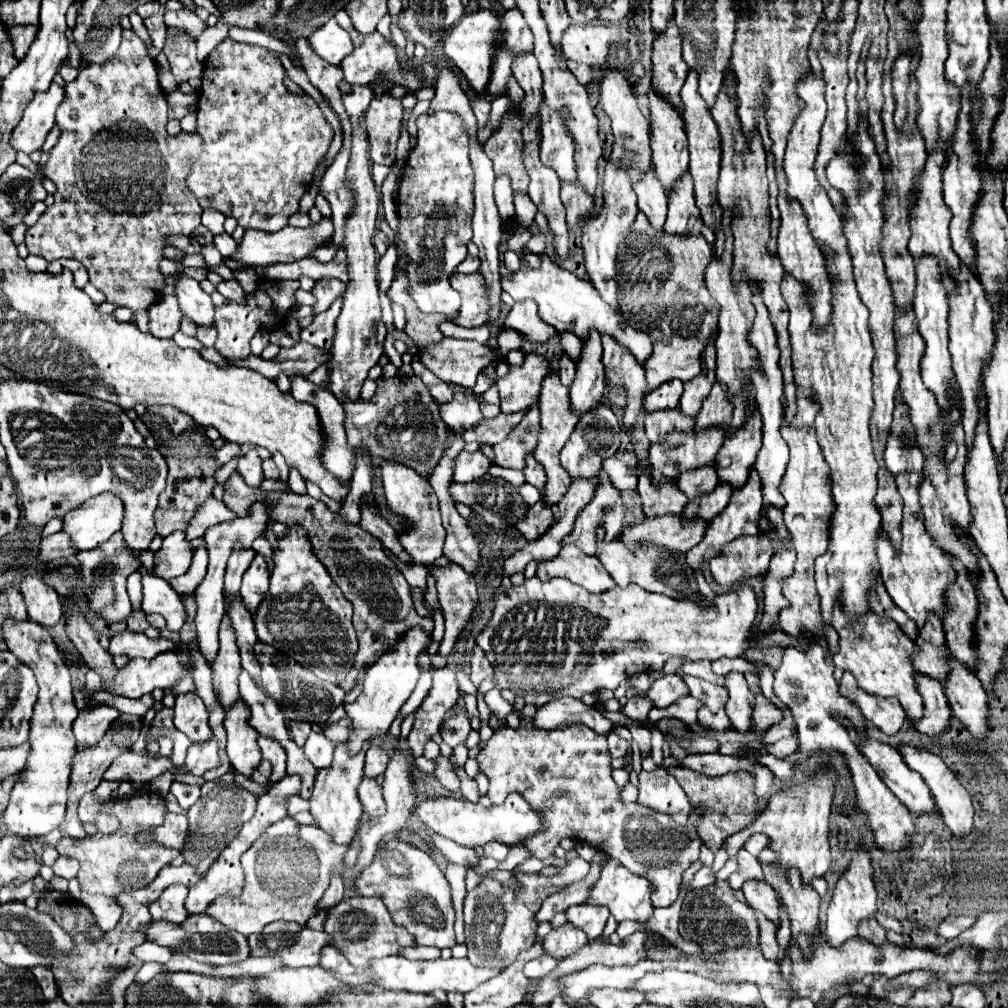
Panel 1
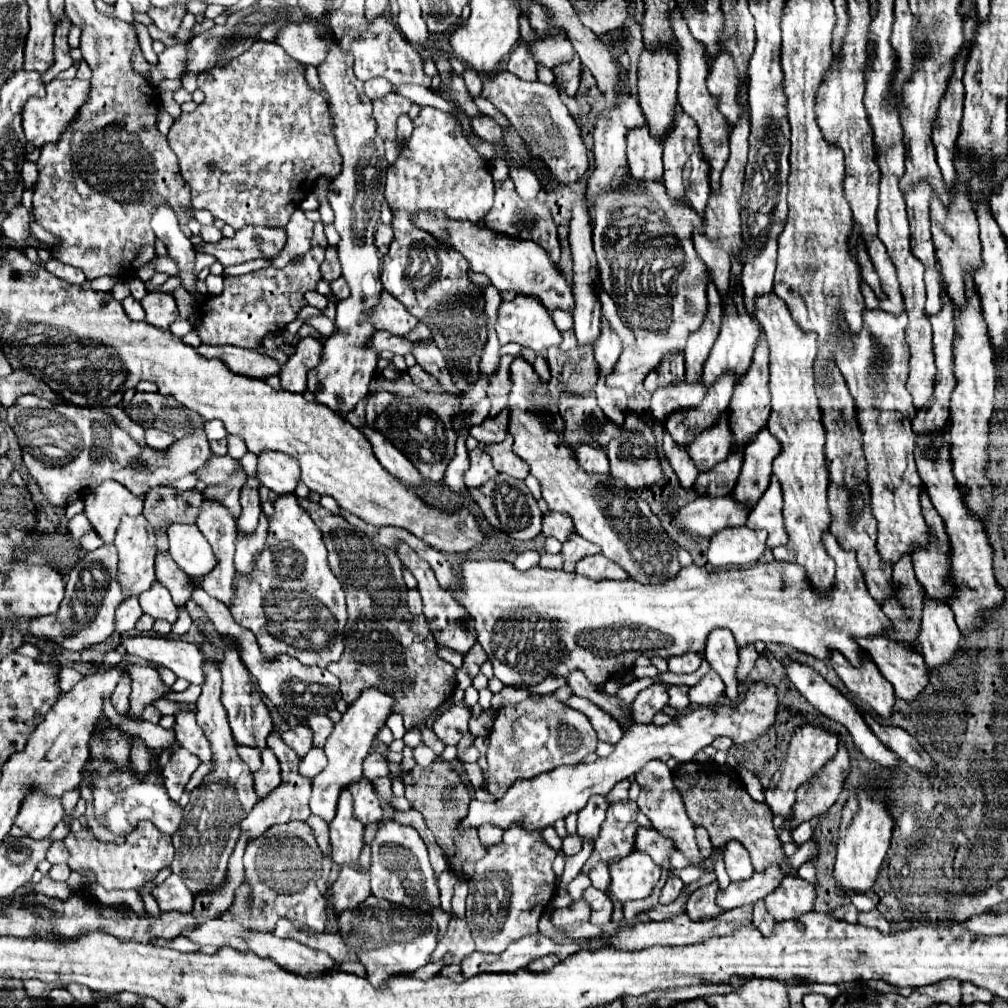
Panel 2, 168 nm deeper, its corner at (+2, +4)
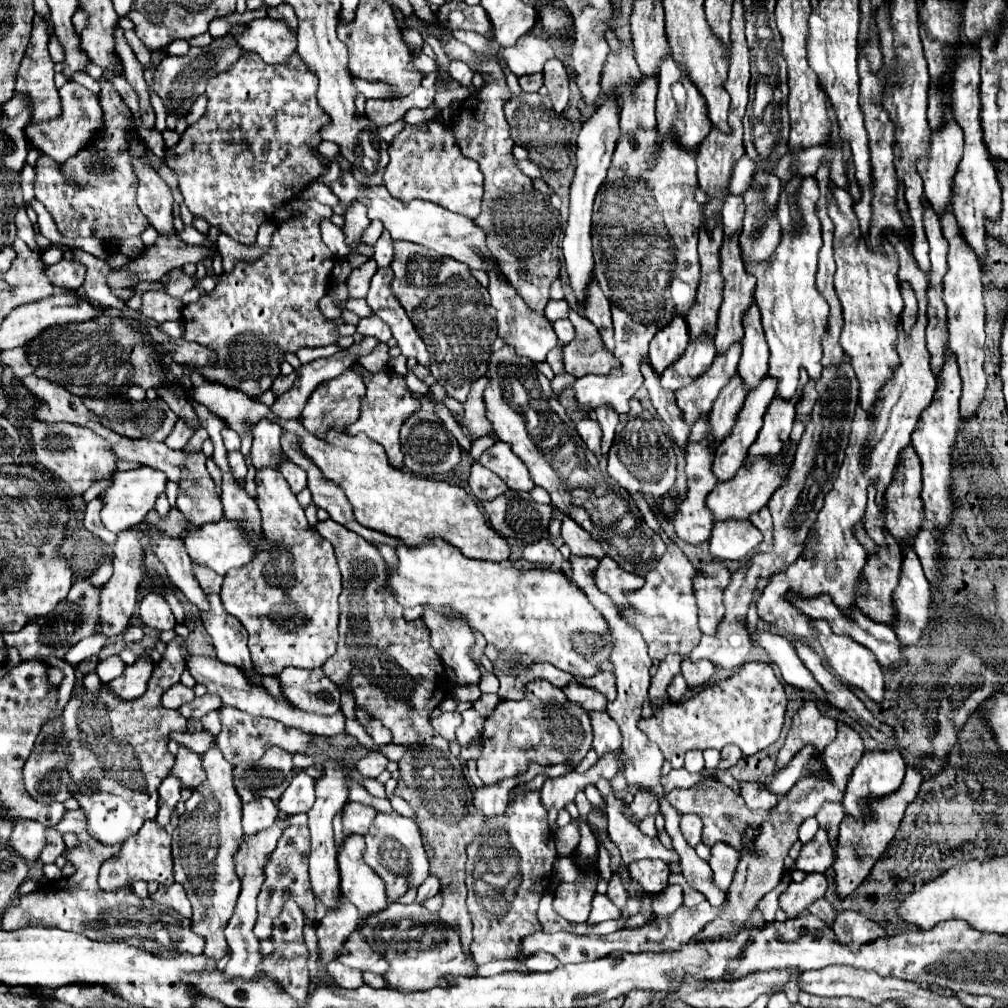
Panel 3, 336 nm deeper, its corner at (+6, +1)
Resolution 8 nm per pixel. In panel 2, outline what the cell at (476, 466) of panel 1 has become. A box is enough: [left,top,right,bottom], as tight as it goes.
[464,450,496,488]

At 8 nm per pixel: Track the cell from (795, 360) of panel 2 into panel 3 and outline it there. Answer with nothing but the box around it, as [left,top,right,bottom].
[748,177,828,425]

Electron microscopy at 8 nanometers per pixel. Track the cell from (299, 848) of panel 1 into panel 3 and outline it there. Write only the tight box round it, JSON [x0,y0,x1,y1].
[254,827,314,939]

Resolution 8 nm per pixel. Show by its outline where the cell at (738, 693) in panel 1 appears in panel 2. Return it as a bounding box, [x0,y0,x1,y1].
[706,628,738,700]

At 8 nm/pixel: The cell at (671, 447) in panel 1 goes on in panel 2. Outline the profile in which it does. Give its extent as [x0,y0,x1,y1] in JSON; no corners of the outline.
[664,374,734,446]

